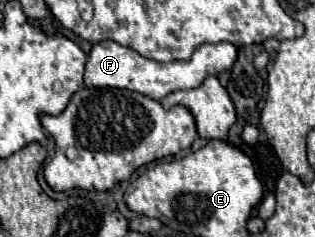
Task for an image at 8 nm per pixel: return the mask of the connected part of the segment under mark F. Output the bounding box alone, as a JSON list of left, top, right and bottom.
[84,41,238,99]

